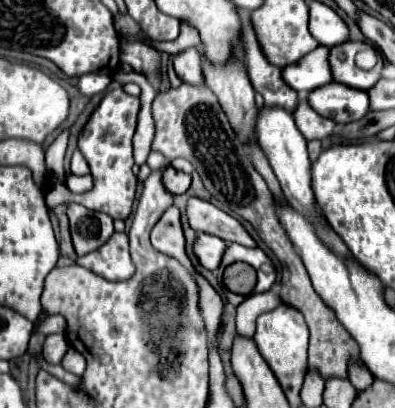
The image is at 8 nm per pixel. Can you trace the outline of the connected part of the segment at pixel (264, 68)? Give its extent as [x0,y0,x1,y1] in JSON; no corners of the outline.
[242,18,298,114]

